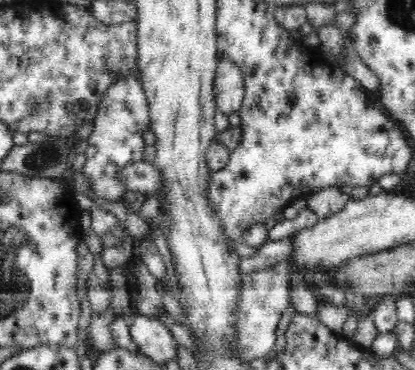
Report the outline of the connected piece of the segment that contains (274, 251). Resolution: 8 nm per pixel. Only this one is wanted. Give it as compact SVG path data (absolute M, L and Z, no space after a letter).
M292 236L285 237L281 241L269 241L263 244L256 254L250 257L240 257L240 273L251 273L257 269L267 269L271 265L279 262L288 261L288 257L292 254Z

